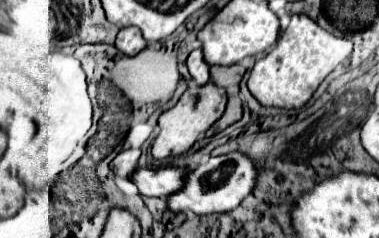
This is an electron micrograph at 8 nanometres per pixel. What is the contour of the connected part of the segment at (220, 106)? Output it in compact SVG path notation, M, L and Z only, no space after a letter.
M208 82L200 88L188 88L180 96L176 106L172 106L170 110L160 114L160 120L158 120L160 134L152 142L152 156L156 160L164 160L168 156L180 156L180 154L188 152L194 146L194 142L222 116L224 108L226 108L224 88L218 88L212 82Z

